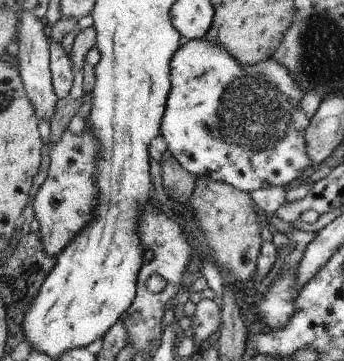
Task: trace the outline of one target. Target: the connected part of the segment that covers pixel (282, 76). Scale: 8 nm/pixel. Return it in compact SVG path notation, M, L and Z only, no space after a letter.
M204 38L183 41L177 51L174 63L170 63L174 91L169 92L170 107L165 107L166 119L161 120L160 134L174 159L197 178L222 181L244 193L266 187L284 188L300 179L310 165L305 134L311 119L301 108L306 92L290 77L288 69L272 58L252 66L242 65L225 47Z

